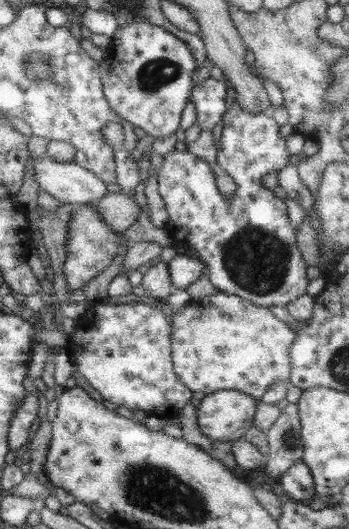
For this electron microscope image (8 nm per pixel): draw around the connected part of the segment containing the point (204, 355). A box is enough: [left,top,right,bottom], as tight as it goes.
[172,291,296,402]

